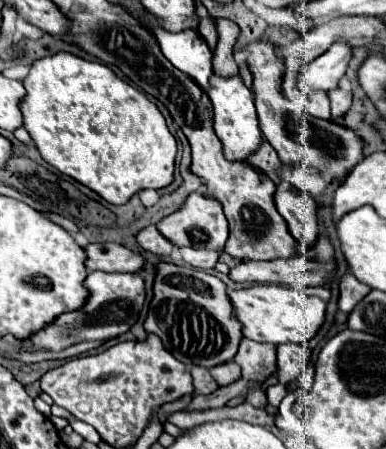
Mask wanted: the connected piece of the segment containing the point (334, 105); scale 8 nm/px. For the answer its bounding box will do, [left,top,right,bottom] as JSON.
[327,88,351,118]

